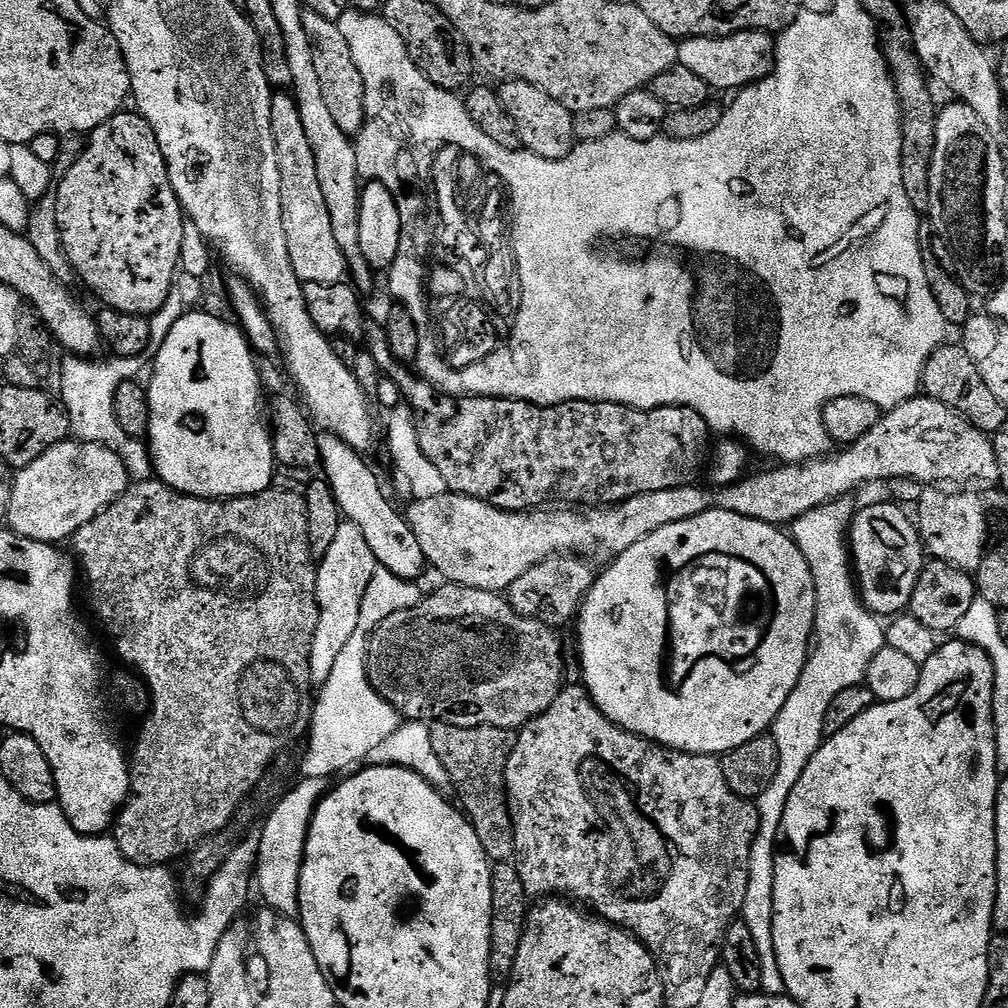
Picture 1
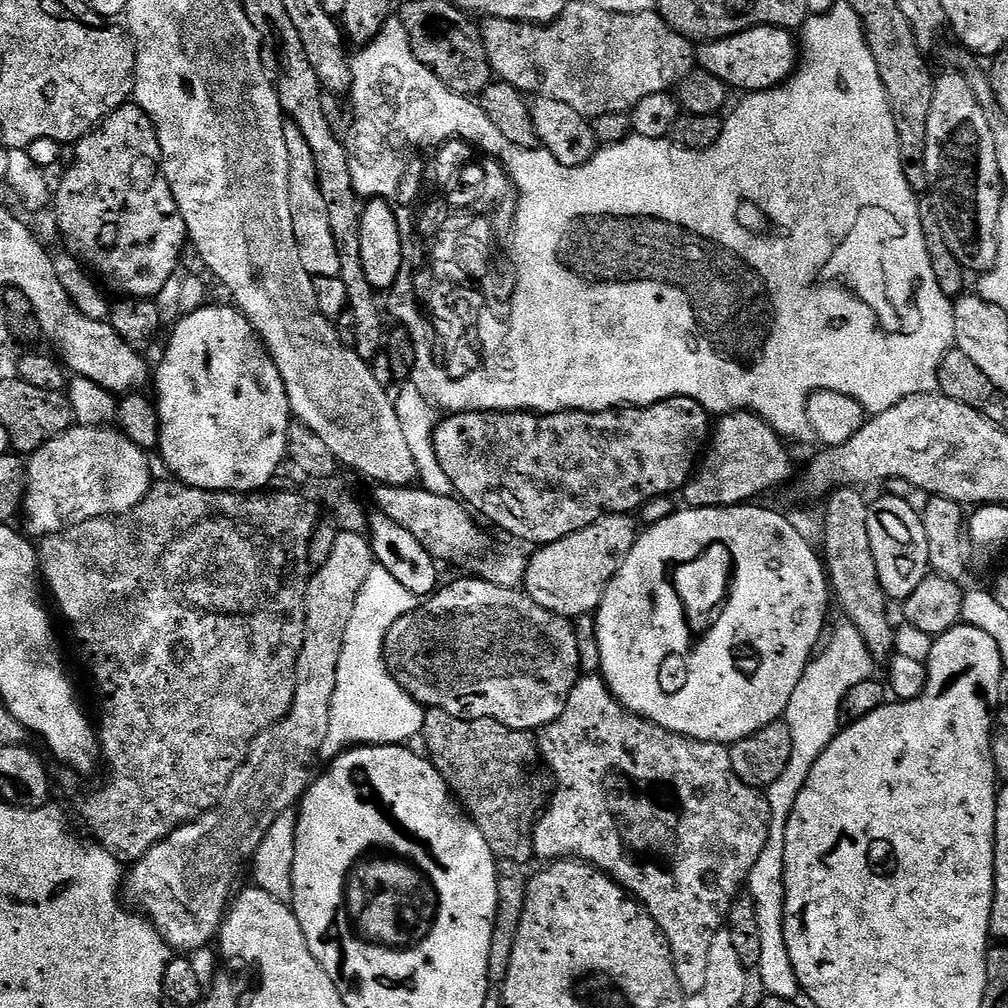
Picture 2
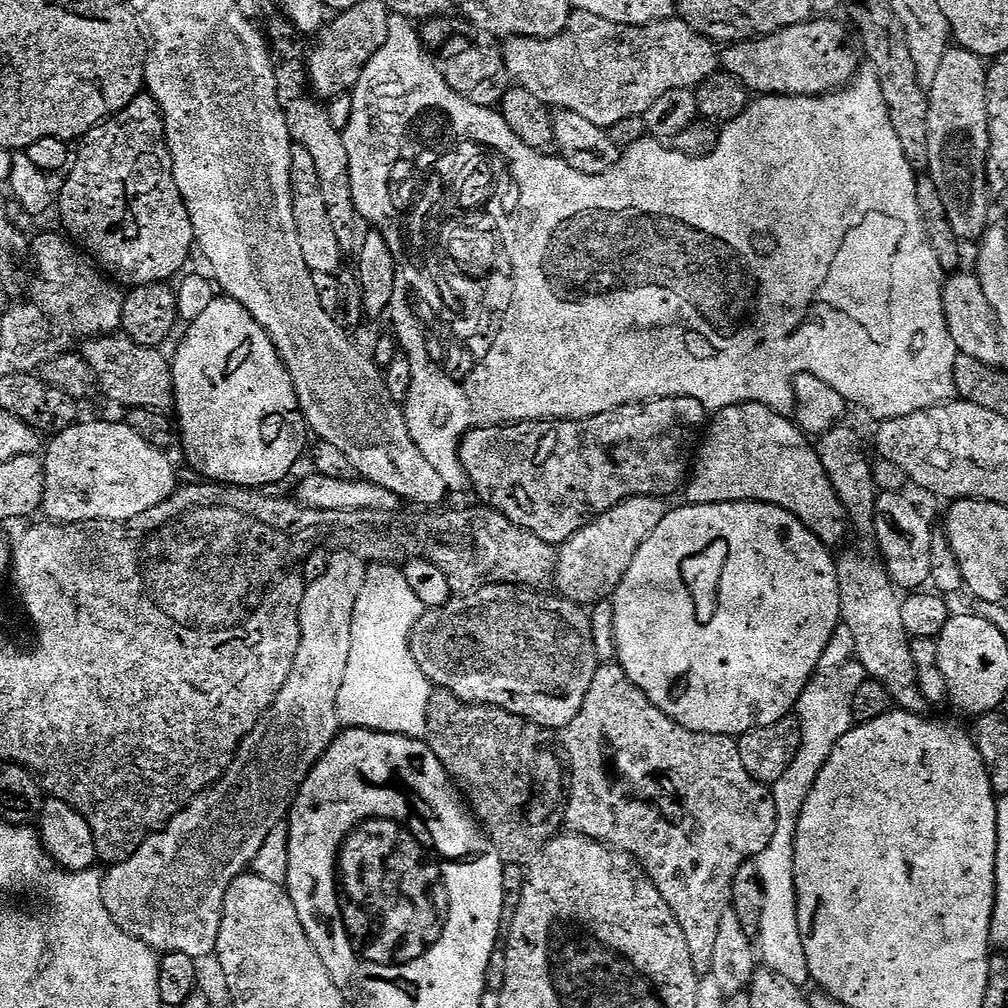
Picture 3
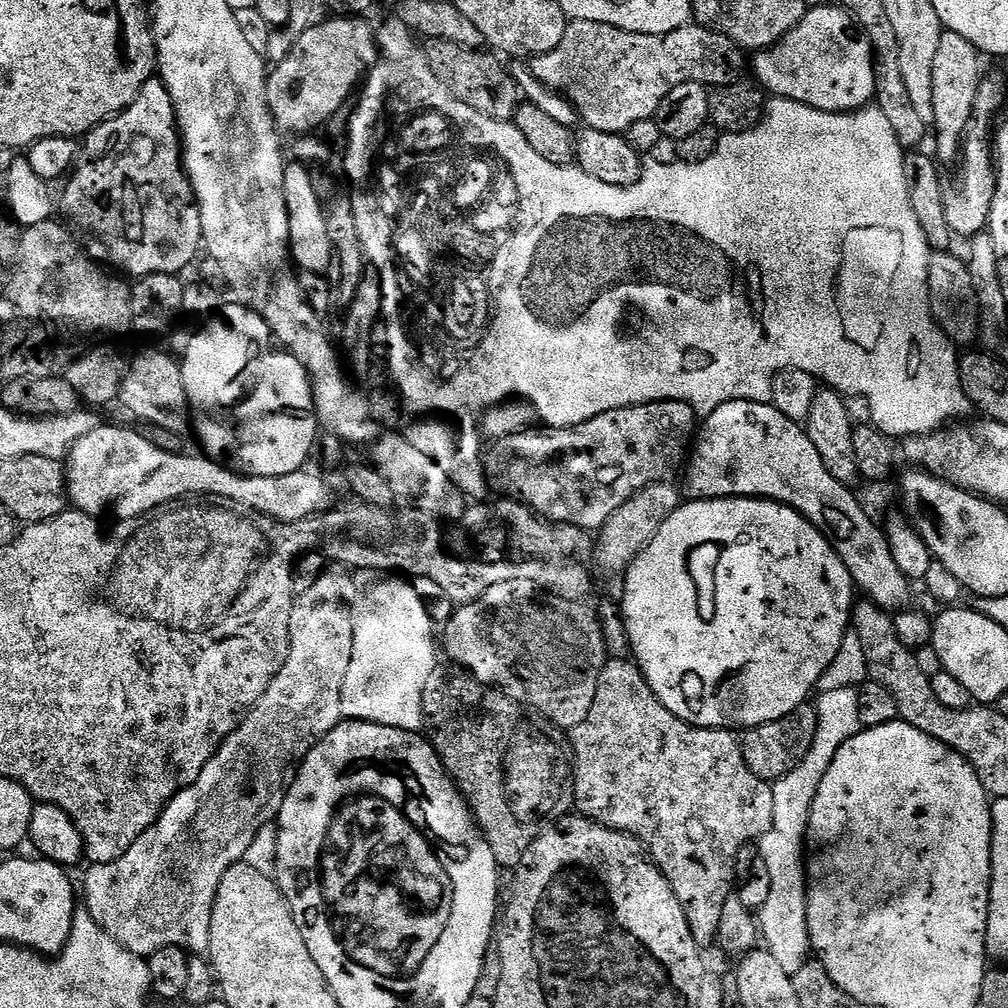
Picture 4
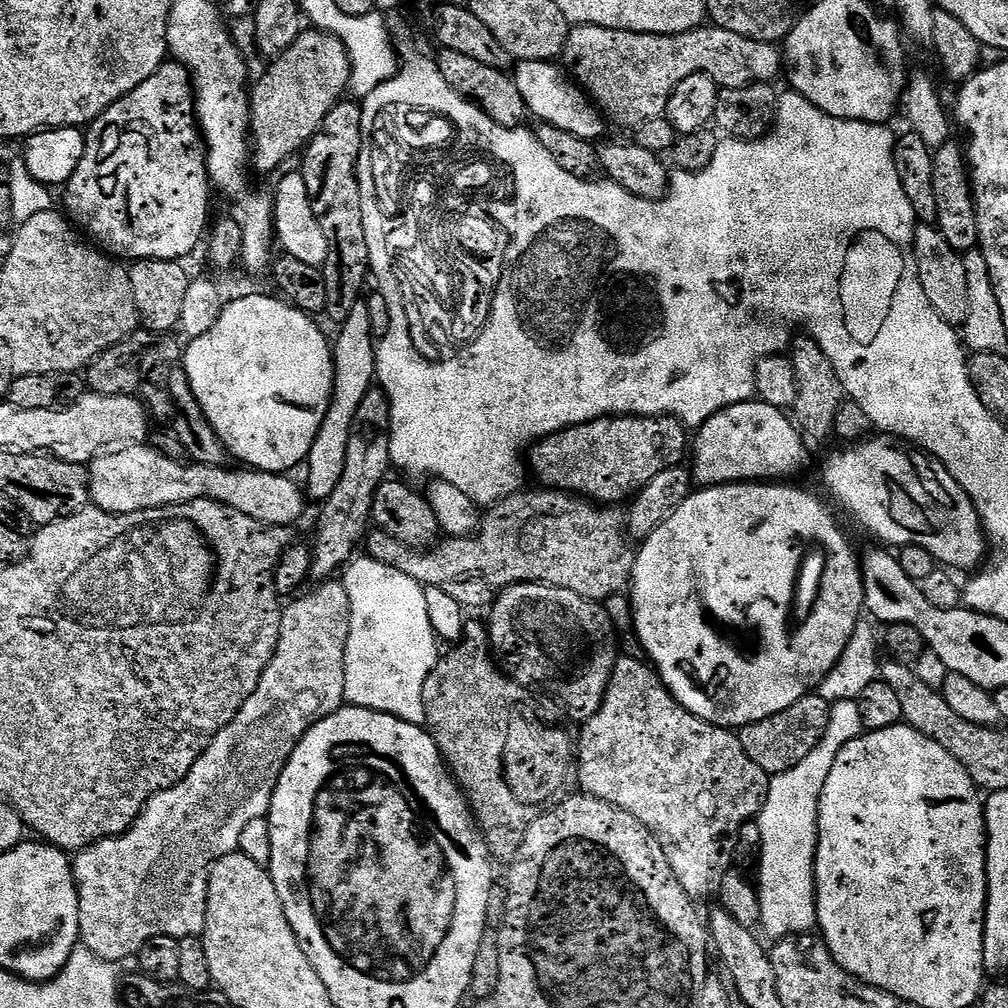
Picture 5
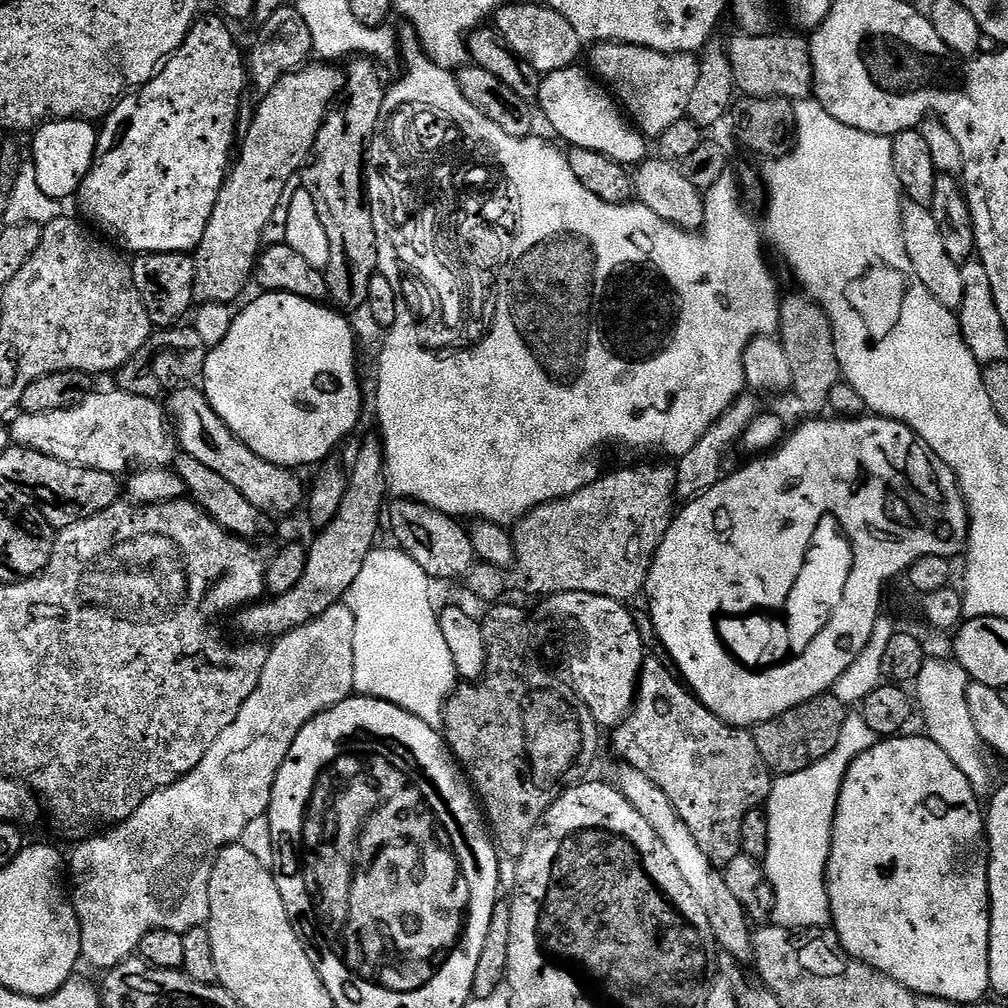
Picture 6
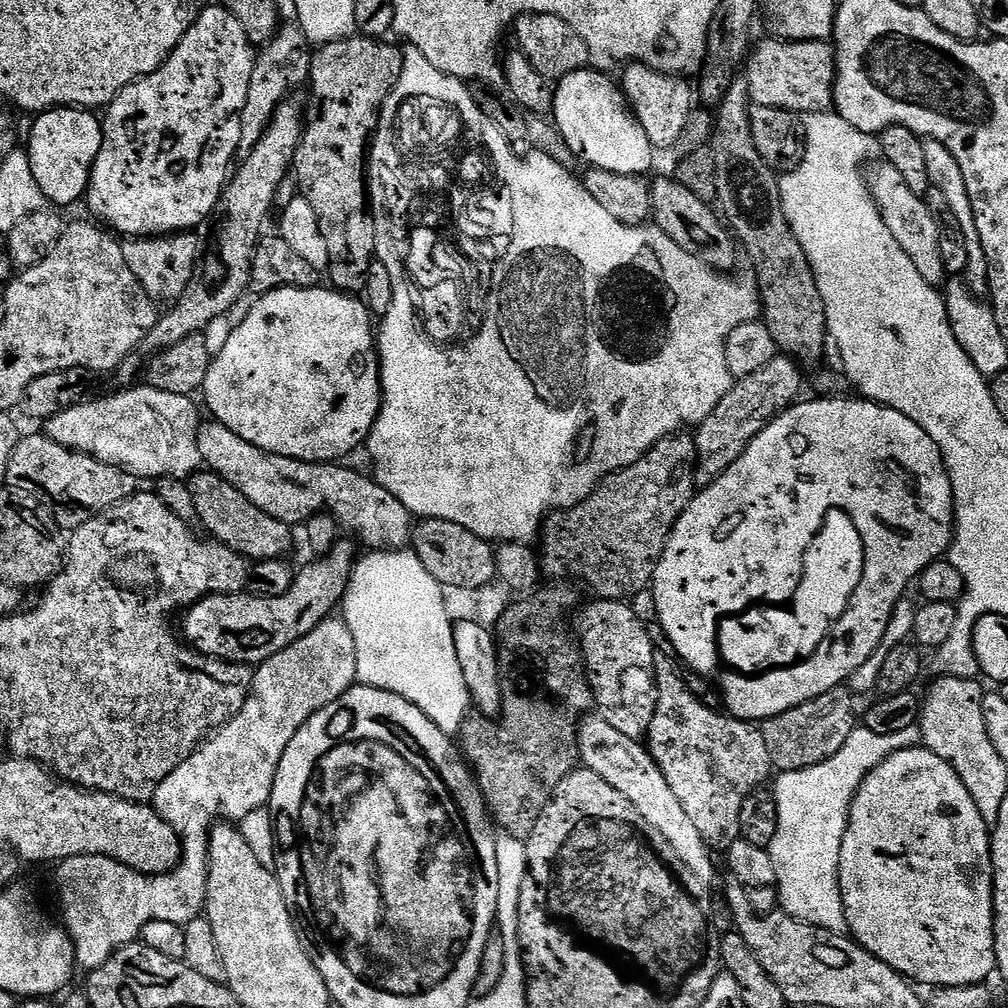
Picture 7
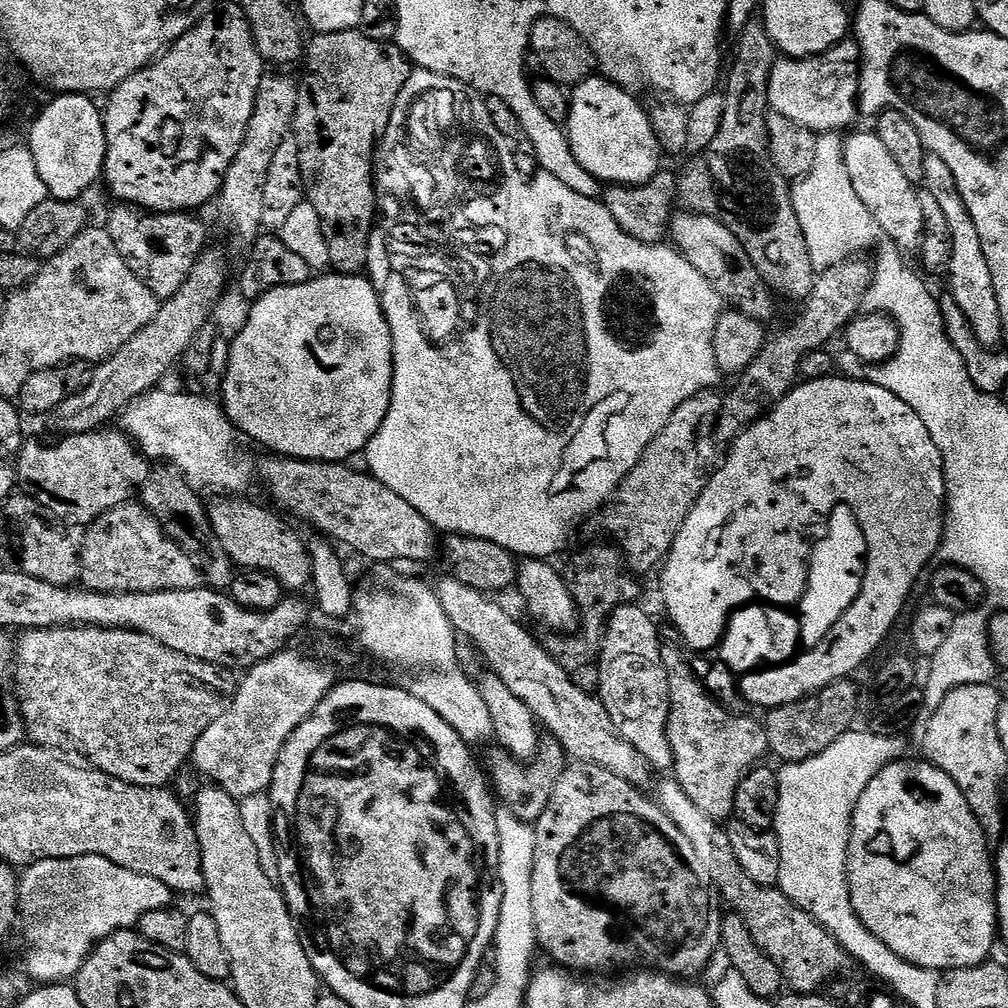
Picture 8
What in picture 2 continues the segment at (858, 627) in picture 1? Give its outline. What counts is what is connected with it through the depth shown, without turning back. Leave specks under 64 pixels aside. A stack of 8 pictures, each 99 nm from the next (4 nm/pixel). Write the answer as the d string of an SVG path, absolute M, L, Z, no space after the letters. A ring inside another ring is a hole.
M841 622L832 632L832 641L823 645L824 653L817 655L807 666L794 686L794 694L790 694L788 708L783 719L788 725L788 737L792 743L790 762L786 762L786 770L782 770L782 778L774 782L766 790L768 809L772 815L772 824L768 828L768 841L758 854L758 862L754 862L754 870L750 870L746 885L747 895L752 897L756 918L758 920L758 938L762 940L760 951L760 984L768 991L769 997L795 1002L801 999L800 983L794 974L788 951L784 946L784 831L790 818L790 810L798 800L802 786L806 786L806 778L810 778L810 770L814 770L814 762L830 746L830 742L840 731L840 707L842 698L850 686L858 686L858 682L873 679L874 661L862 634L853 624Z

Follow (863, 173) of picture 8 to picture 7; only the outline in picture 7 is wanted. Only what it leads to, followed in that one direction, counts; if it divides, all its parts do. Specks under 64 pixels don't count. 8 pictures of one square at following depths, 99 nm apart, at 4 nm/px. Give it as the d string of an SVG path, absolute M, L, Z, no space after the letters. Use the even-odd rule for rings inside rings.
M880 162L873 172L867 173L866 179L868 189L872 191L874 202L882 214L882 220L886 222L890 234L894 234L894 239L902 246L902 250L906 250L906 258L914 262L918 274L922 274L928 284L943 285L946 273L942 266L940 249L940 222L929 208L927 199L914 194L913 190L906 186L906 181L898 174L898 170L887 162Z

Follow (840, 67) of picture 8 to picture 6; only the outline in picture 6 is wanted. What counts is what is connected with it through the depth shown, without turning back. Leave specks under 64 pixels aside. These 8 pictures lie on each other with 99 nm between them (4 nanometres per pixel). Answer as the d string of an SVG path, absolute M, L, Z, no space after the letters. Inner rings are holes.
M736 34L730 47L730 59L736 87L745 97L768 100L771 96L802 100L813 95L812 46L800 36L749 36Z

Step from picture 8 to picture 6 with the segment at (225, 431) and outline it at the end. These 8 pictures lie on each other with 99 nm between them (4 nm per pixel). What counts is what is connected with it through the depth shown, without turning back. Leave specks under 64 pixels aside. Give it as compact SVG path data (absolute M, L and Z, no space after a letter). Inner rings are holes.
M93 391L78 406L54 410L54 414L25 412L17 415L17 420L10 424L11 443L38 450L50 458L58 458L80 468L93 468L113 474L127 473L133 466L168 468L175 465L178 443L177 437L170 431L165 405L159 400L142 398L138 394L111 391Z

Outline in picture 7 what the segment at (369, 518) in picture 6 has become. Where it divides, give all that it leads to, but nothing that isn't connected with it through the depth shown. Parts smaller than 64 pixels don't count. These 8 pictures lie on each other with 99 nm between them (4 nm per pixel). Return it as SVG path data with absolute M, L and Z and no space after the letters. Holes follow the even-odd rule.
M348 538L337 540L328 553L313 559L313 564L301 567L294 578L294 586L290 586L286 594L221 594L200 600L183 613L183 639L204 656L213 656L228 664L259 666L274 658L274 654L282 654L282 650L294 646L298 638L306 638L310 630L329 619L335 608L337 611L341 607L358 559L357 545L345 539Z

